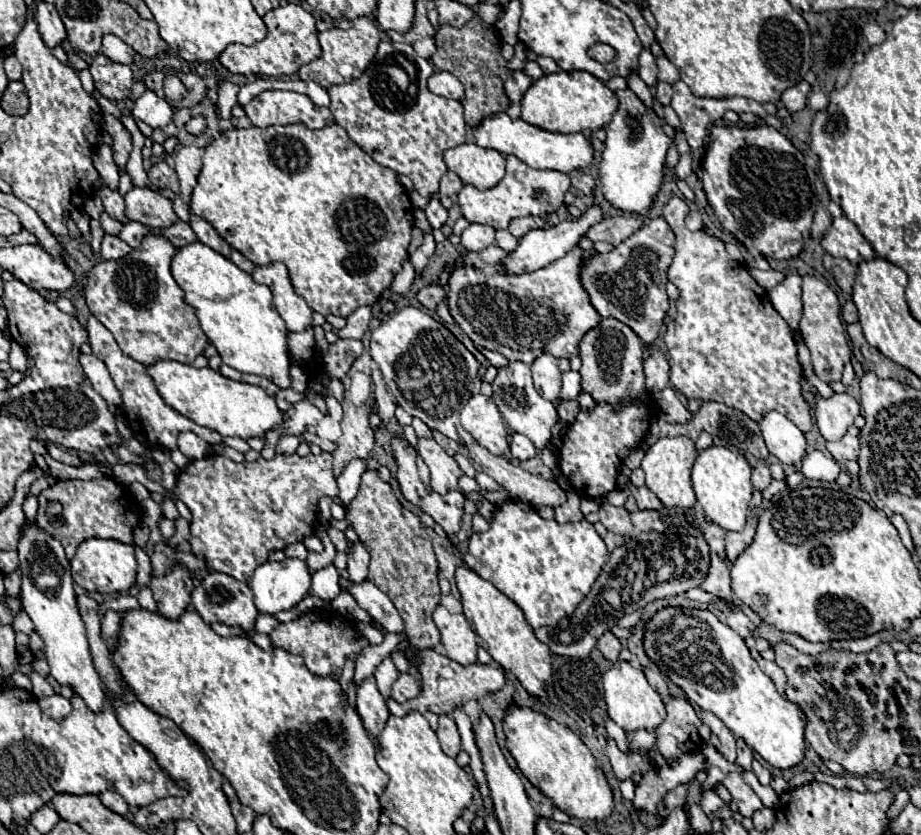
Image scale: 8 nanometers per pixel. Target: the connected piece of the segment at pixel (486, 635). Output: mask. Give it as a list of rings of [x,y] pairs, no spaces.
[[[459,566],[455,570],[455,582],[461,594],[463,614],[483,640],[483,648],[491,654],[491,658],[497,664],[513,672],[527,692],[541,700],[547,700],[547,690],[543,684],[551,678],[551,650],[535,638],[533,628],[527,624],[521,608],[503,592],[499,592],[489,580],[483,580],[477,572],[473,572],[467,566]]]

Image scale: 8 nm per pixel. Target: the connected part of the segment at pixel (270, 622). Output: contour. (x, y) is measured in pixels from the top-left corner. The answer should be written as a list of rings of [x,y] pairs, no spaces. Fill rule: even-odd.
[[[259,614],[259,618],[257,618],[255,626],[253,626],[249,632],[245,630],[245,636],[249,636],[249,638],[251,638],[255,632],[263,632],[263,634],[269,634],[269,632],[271,632],[271,630],[273,630],[277,624],[279,624],[279,622],[277,622],[275,618],[271,618],[271,616],[267,616],[267,614]]]

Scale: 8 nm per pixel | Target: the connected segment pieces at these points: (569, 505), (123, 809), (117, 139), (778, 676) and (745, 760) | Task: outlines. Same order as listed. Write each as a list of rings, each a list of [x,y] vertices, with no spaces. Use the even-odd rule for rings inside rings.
[[[567,490],[567,502],[565,502],[563,506],[557,506],[557,508],[555,508],[555,520],[557,520],[559,524],[583,520],[583,514],[581,514],[581,510],[579,510],[579,496],[577,496],[577,492]]]
[[[105,790],[103,794],[99,794],[99,798],[101,798],[103,806],[113,810],[115,814],[121,814],[121,816],[127,814],[127,802],[115,790]]]
[[[109,114],[103,116],[103,128],[113,136],[113,160],[119,172],[125,172],[125,164],[131,152],[131,134],[115,116]]]
[[[763,658],[759,660],[759,666],[761,666],[761,670],[773,680],[773,684],[777,686],[777,692],[785,694],[785,672],[783,672],[775,662],[765,662]]]
[[[737,738],[737,760],[735,760],[735,764],[745,768],[745,770],[751,770],[751,762],[753,762],[751,748],[741,738]]]

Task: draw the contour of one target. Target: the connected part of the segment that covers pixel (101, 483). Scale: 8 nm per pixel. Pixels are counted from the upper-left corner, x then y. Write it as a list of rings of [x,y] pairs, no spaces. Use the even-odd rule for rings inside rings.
[[[95,478],[95,480],[57,480],[53,486],[39,494],[39,512],[37,524],[49,530],[67,552],[71,560],[77,546],[89,538],[107,538],[123,544],[133,544],[133,528],[141,522],[141,512],[135,496],[125,484],[115,482],[113,478]],[[49,502],[59,502],[63,506],[59,518],[49,518]]]

